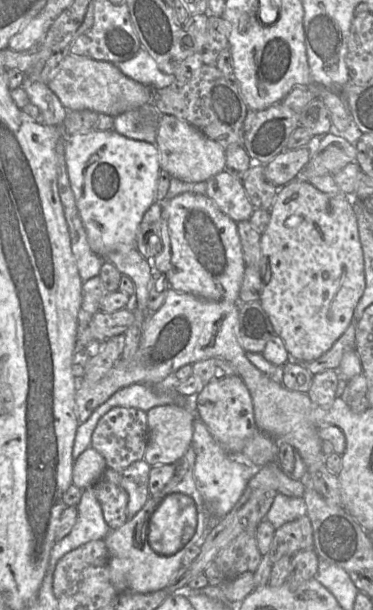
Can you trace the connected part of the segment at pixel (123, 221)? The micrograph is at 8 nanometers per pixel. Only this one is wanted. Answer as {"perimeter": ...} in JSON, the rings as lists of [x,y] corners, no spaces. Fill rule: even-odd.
{"perimeter":[[[113,129],[76,134],[67,136],[65,161],[91,250],[103,259],[112,252],[130,250],[135,245],[144,214],[156,202],[158,178],[162,170],[157,144],[127,138]]]}

